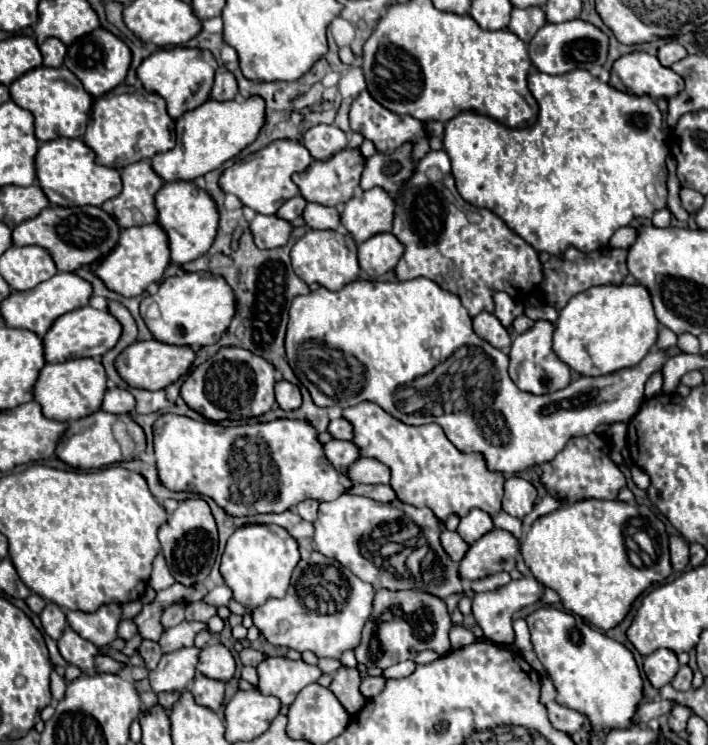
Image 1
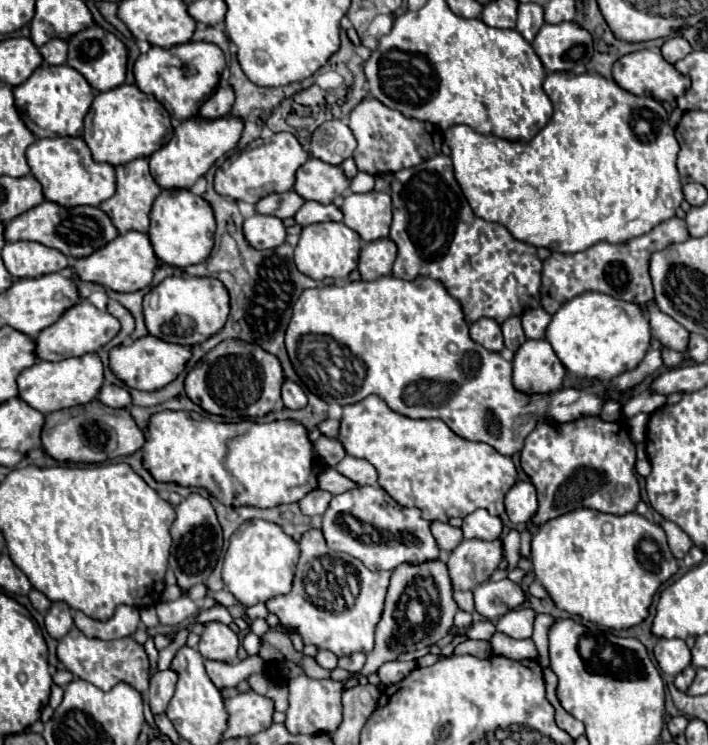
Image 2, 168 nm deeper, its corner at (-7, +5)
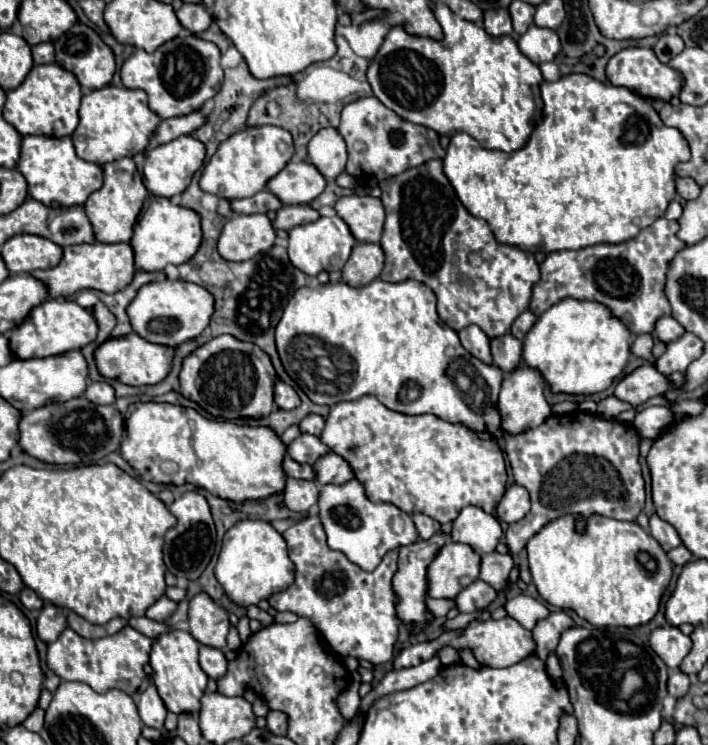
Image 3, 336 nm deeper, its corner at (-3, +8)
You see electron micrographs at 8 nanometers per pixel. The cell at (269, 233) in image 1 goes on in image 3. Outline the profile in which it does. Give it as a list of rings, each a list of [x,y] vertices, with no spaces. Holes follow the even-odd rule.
[[[233,214],[217,238],[217,252],[227,262],[243,262],[269,250],[273,242],[275,230],[265,214]]]

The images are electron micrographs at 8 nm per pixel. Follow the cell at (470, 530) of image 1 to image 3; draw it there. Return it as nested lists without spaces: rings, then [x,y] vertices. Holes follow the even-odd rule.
[[[465,506],[453,522],[453,542],[469,544],[477,554],[493,552],[503,536],[503,530],[493,514],[477,506]]]

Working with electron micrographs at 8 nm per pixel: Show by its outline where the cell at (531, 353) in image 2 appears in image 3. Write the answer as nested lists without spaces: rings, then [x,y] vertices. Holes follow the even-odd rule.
[[[523,366],[521,370],[517,368],[513,374],[505,374],[503,378],[503,386],[499,392],[499,414],[501,414],[501,430],[505,432],[505,436],[515,436],[527,430],[537,428],[541,422],[545,422],[545,418],[551,416],[551,406],[547,404],[545,396],[545,382],[541,382],[541,374],[537,374],[537,370],[529,370],[527,366]]]

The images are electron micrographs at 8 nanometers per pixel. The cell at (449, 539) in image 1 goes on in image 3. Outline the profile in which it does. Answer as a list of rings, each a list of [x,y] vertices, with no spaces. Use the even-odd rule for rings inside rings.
[[[413,514],[411,516],[413,518],[413,524],[415,524],[415,528],[417,528],[417,534],[419,534],[419,538],[431,538],[435,532],[437,532],[437,526],[441,526],[439,522],[435,522],[433,518],[429,518],[429,516],[425,516],[425,514]]]

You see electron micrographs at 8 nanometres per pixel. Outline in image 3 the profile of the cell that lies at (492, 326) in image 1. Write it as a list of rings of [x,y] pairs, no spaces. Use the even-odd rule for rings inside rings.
[[[467,326],[465,330],[459,330],[457,332],[463,348],[479,358],[481,362],[485,364],[491,364],[491,352],[489,352],[489,338],[485,336],[485,332],[479,328],[479,326]]]

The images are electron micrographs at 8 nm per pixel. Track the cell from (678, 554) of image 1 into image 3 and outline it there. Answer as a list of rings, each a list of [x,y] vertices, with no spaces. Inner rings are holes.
[[[653,514],[653,516],[649,518],[649,532],[651,532],[651,536],[661,544],[661,548],[663,548],[665,552],[669,552],[671,548],[675,548],[675,546],[681,544],[681,538],[679,538],[677,530],[675,530],[669,522],[661,520],[657,514]]]

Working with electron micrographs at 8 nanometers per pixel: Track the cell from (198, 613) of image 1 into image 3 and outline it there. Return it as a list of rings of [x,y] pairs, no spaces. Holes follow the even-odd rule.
[[[161,596],[155,604],[151,604],[147,608],[145,616],[151,620],[157,620],[157,622],[165,622],[175,612],[175,608],[177,608],[177,604],[173,600],[169,600],[167,596]]]

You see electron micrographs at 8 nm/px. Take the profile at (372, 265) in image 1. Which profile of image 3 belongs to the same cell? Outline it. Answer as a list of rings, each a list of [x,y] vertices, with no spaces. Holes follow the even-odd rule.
[[[357,242],[353,246],[349,260],[345,262],[345,266],[341,270],[341,280],[345,284],[351,284],[353,288],[365,286],[381,274],[383,260],[385,260],[385,256],[383,256],[383,250],[379,244]]]

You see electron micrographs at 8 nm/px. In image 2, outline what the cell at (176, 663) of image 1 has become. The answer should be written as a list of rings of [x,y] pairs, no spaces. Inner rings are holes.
[[[165,669],[165,671],[157,671],[151,677],[151,687],[149,687],[149,703],[151,703],[151,711],[153,713],[163,713],[165,707],[169,705],[175,687],[177,687],[177,671],[173,669]]]

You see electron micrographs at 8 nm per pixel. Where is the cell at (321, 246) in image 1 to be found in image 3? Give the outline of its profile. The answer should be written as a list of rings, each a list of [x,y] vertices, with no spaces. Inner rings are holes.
[[[321,216],[319,220],[309,222],[305,226],[295,226],[289,232],[289,260],[301,272],[305,272],[309,276],[317,276],[323,270],[325,272],[341,270],[353,250],[353,244],[355,244],[355,238],[339,216],[333,216],[333,218]]]

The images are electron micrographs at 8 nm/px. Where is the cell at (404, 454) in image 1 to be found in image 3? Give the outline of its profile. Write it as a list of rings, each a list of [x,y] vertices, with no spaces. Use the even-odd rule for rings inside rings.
[[[365,396],[351,402],[339,402],[325,418],[321,442],[341,456],[353,470],[355,478],[363,484],[371,502],[393,502],[403,512],[423,512],[439,524],[453,522],[463,506],[479,506],[493,512],[505,492],[507,468],[499,442],[489,432],[475,432],[465,424],[445,422],[433,414],[407,416],[385,408],[375,396]]]

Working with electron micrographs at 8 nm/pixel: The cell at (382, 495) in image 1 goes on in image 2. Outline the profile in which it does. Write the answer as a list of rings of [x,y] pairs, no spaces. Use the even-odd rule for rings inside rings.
[[[323,467],[321,473],[319,473],[319,489],[325,489],[333,495],[339,495],[339,493],[345,493],[345,491],[351,491],[359,487],[357,483],[349,481],[345,475],[341,475],[337,469],[333,467]]]

